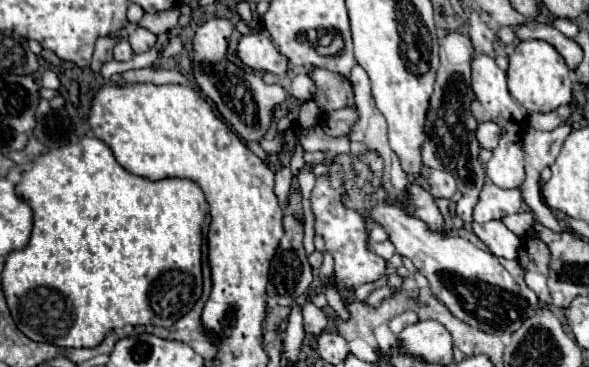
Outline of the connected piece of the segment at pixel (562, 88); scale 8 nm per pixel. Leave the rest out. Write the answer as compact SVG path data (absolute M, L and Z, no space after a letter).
M520 41L510 55L508 89L528 113L550 113L560 105L568 105L572 101L572 81L568 75L568 65L564 59L560 59L560 53L550 43Z

